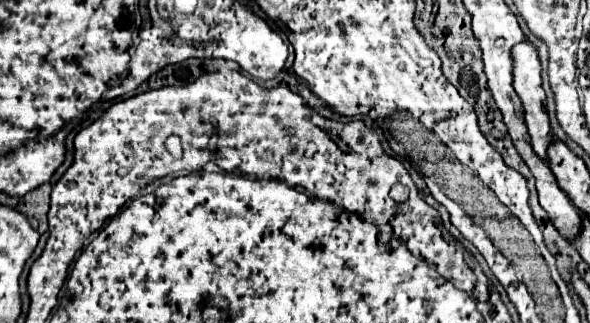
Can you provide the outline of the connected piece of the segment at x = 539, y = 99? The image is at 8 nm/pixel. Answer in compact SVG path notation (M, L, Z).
M526 39L518 45L514 45L512 51L512 63L514 63L514 89L522 101L524 107L524 119L526 119L526 127L532 139L532 147L536 151L538 157L546 159L546 147L548 143L554 139L552 131L550 131L550 121L548 121L548 113L546 113L546 95L542 89L542 79L540 79L540 59L538 59L538 51L536 47Z

